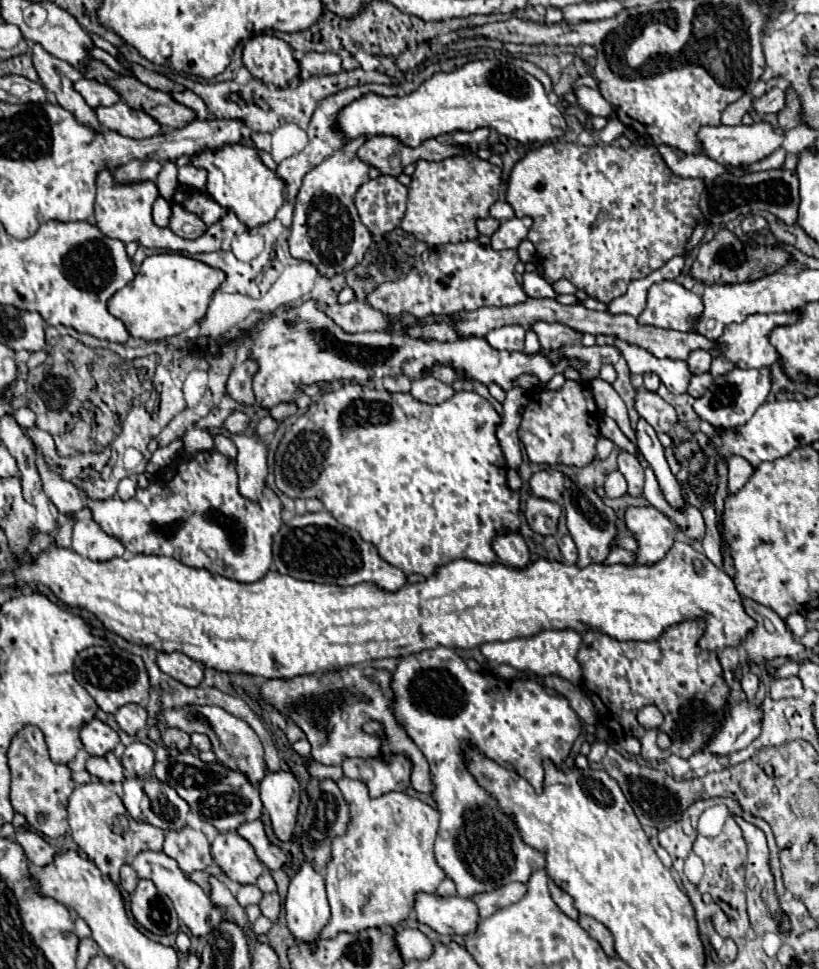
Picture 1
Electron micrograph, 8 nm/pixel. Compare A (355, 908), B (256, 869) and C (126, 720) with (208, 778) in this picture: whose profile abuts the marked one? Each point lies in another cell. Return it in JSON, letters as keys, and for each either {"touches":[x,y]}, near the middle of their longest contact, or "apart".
{"A":"apart","B":{"touches":[227,830]},"C":"apart"}

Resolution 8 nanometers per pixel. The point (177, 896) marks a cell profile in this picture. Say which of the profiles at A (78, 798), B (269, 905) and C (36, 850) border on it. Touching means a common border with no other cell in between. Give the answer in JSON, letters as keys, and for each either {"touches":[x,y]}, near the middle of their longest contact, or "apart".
{"A":{"touches":[144,851]},"B":"apart","C":"apart"}

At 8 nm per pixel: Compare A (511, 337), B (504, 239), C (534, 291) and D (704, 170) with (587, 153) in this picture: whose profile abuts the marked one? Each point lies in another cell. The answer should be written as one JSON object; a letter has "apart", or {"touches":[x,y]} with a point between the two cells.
{"A":"apart","B":{"touches":[531,224]},"C":{"touches":[546,280]},"D":{"touches":[673,172]}}

